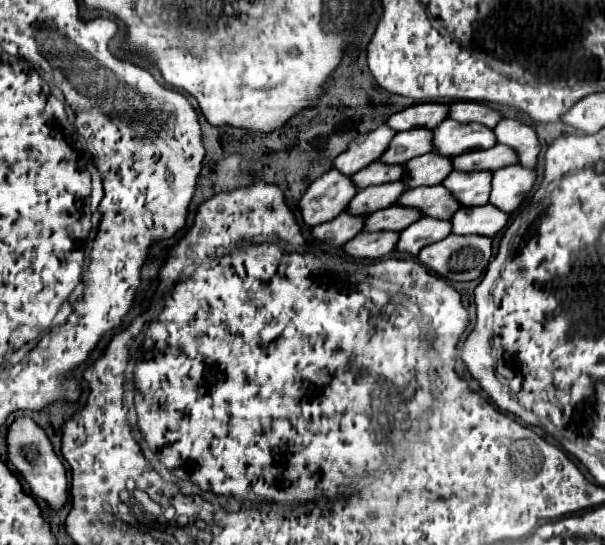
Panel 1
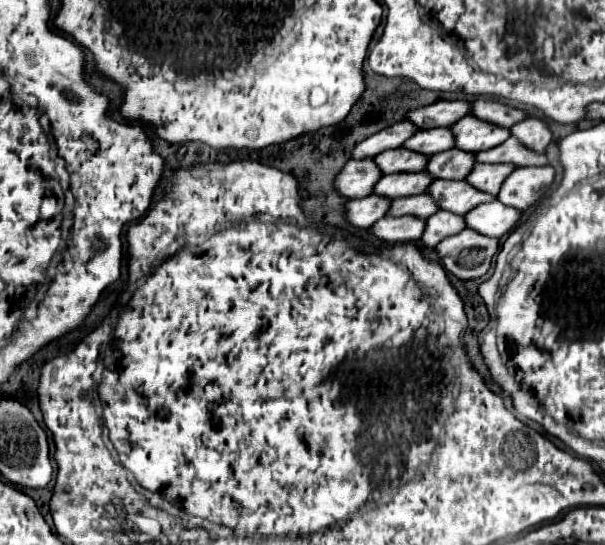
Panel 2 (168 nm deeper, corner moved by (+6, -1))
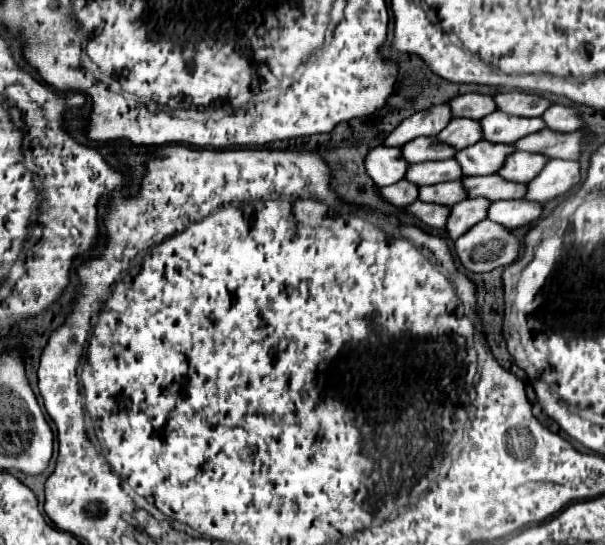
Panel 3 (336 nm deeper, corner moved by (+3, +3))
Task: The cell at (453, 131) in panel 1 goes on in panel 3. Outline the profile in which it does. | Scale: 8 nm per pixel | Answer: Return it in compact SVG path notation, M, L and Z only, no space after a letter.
M491 112L485 118L479 120L483 138L487 142L501 142L501 144L513 144L517 138L523 138L525 134L533 134L543 130L541 118L513 118L509 114Z

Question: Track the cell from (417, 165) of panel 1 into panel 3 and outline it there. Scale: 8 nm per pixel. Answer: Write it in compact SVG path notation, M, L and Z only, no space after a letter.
M479 140L477 144L459 150L453 158L459 162L463 176L481 176L495 174L495 170L501 168L505 156L511 152L513 150L509 150L509 144L491 144Z

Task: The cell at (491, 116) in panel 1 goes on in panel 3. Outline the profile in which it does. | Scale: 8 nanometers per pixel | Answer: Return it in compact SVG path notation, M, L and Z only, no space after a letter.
M503 92L493 96L497 110L521 118L537 118L551 106L551 102L543 96L525 94L525 92Z

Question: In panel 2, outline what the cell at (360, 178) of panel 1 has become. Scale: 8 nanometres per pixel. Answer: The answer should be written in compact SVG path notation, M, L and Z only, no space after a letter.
M394 148L394 150L384 150L374 160L384 174L394 174L394 172L420 172L420 170L424 170L428 156L414 154L412 150Z

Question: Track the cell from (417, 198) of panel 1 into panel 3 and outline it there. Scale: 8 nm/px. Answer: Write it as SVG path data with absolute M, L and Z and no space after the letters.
M497 174L491 176L463 176L461 184L467 192L467 198L487 198L491 202L495 200L511 200L511 198L523 198L525 184L505 182L503 178L497 178Z

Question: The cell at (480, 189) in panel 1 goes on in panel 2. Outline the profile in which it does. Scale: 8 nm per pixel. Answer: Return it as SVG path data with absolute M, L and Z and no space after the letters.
M478 164L466 178L474 188L488 192L488 194L498 194L502 188L502 182L512 174L516 166L506 166L506 164Z

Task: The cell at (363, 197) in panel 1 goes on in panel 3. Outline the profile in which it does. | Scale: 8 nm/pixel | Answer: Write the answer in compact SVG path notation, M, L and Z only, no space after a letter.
M441 160L441 162L419 162L419 164L411 164L405 180L417 184L417 186L425 186L425 184L441 184L441 182L449 182L449 180L459 180L461 168L457 166L457 162L451 160Z

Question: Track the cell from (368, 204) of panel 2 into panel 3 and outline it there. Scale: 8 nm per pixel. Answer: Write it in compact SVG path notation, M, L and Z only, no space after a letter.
M399 180L397 184L391 184L391 186L381 188L379 190L379 196L383 200L387 200L389 204L397 206L397 208L403 208L403 206L411 204L413 200L417 200L417 186L413 186L411 182Z

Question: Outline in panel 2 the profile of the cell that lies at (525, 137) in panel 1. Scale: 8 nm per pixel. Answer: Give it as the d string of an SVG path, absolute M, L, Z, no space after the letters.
M526 118L514 124L510 130L512 136L520 138L520 142L534 152L544 152L546 146L552 142L552 130L542 118Z

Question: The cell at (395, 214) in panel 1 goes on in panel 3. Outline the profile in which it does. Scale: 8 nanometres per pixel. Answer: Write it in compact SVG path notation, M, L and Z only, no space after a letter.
M461 180L433 184L433 186L421 186L419 188L419 200L429 204L441 204L441 206L453 206L465 198L465 190L461 190Z

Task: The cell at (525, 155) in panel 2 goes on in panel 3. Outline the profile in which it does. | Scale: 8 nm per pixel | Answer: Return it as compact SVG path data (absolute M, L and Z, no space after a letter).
M541 130L535 134L529 134L525 138L519 138L511 146L515 150L527 150L537 152L547 158L561 158L561 160L577 160L581 150L581 138L583 132L571 132L571 134L553 134L551 130Z

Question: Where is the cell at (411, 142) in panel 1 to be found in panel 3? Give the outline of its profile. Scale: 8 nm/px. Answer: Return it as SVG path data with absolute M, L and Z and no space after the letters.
M453 118L445 126L445 130L441 130L435 136L435 140L449 144L455 150L463 150L469 144L475 144L481 140L481 126L477 126L477 122L469 118Z

